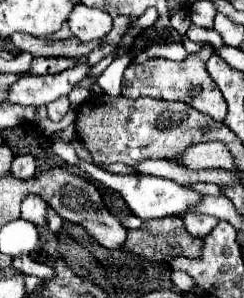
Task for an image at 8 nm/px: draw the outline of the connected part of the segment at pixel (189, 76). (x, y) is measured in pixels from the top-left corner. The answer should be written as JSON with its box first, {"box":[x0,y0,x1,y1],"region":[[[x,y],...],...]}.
{"box":[123,46,227,122],"region":[[[205,46],[197,54],[189,54],[183,62],[151,58],[143,64],[129,64],[123,74],[123,96],[125,98],[147,96],[147,98],[159,98],[159,100],[185,102],[185,104],[191,104],[195,110],[221,122],[227,114],[227,104],[219,88],[215,88],[215,82],[207,76],[205,62],[207,62],[207,56],[211,54],[213,54],[213,48]]]}

